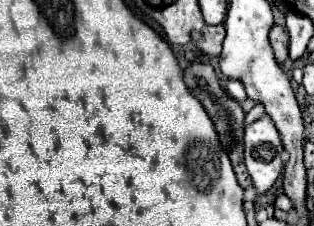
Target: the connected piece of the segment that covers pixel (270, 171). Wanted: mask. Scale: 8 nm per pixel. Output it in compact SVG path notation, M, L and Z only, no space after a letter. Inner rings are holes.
M264 115L262 119L254 121L244 131L244 163L252 179L252 187L256 195L266 193L284 167L284 149L276 127Z

